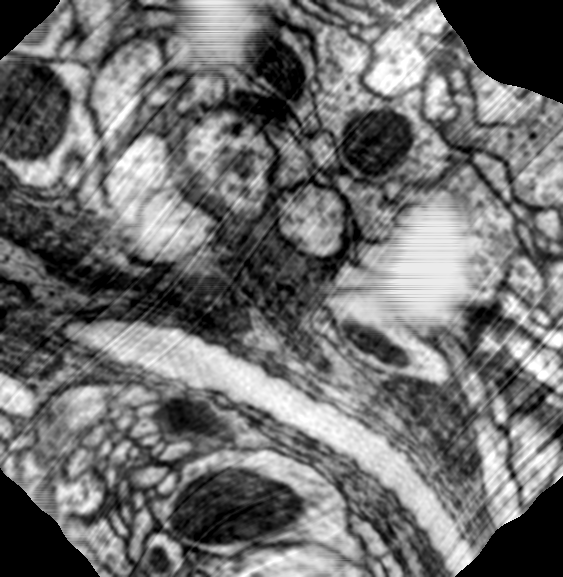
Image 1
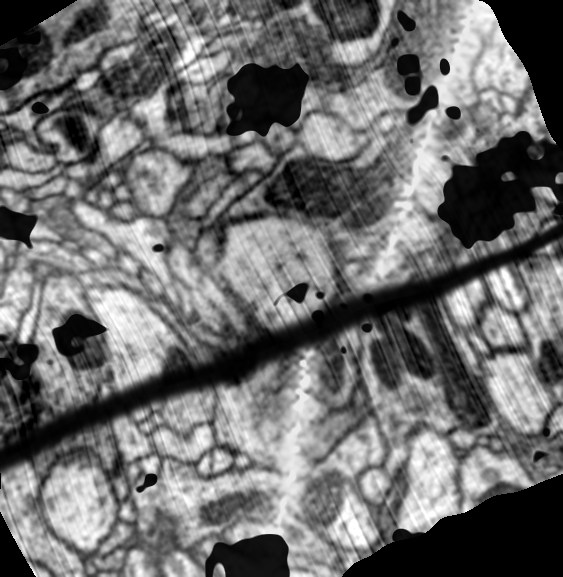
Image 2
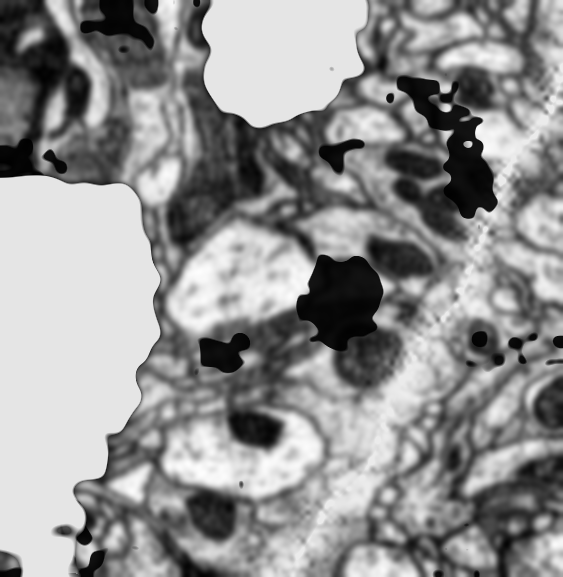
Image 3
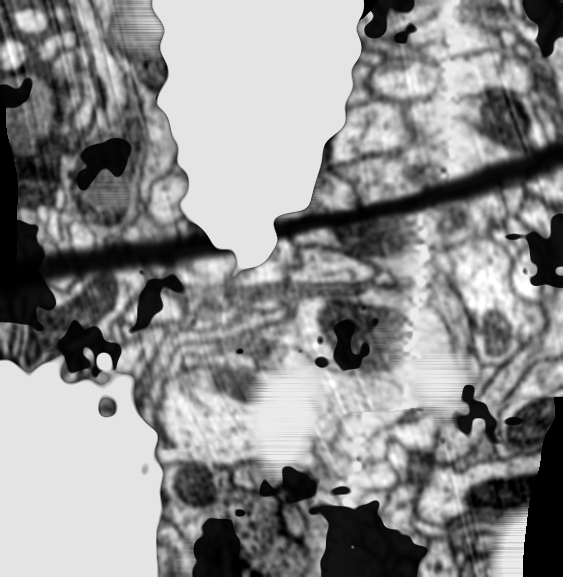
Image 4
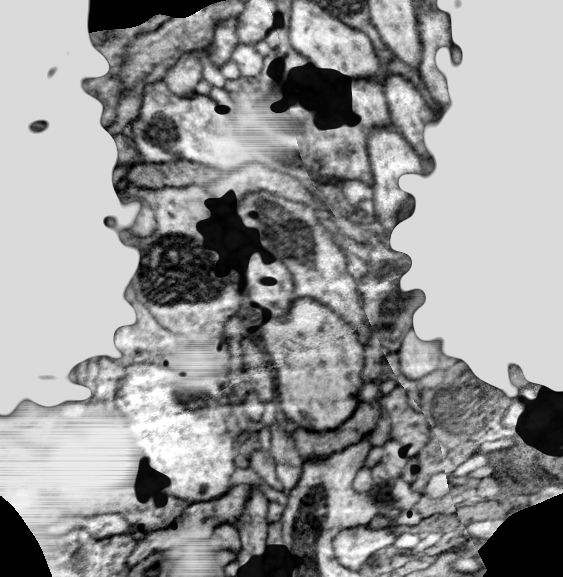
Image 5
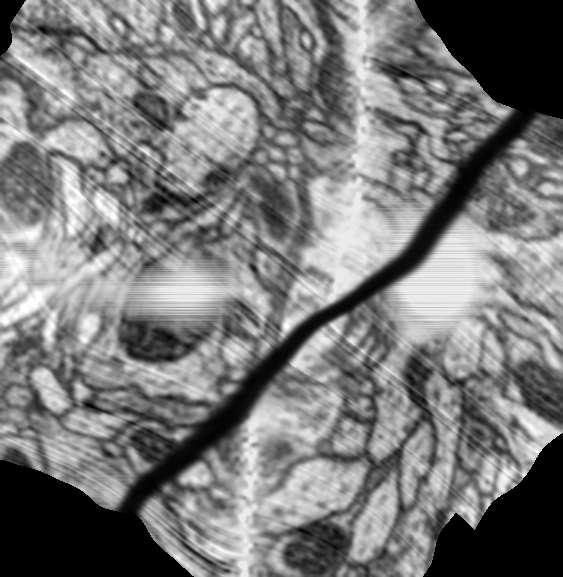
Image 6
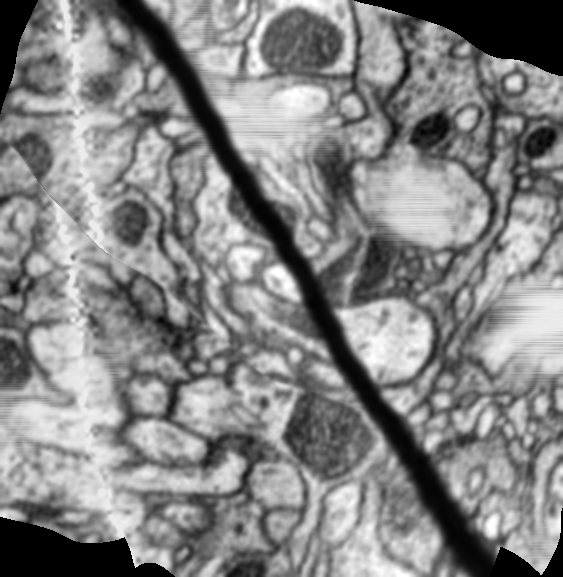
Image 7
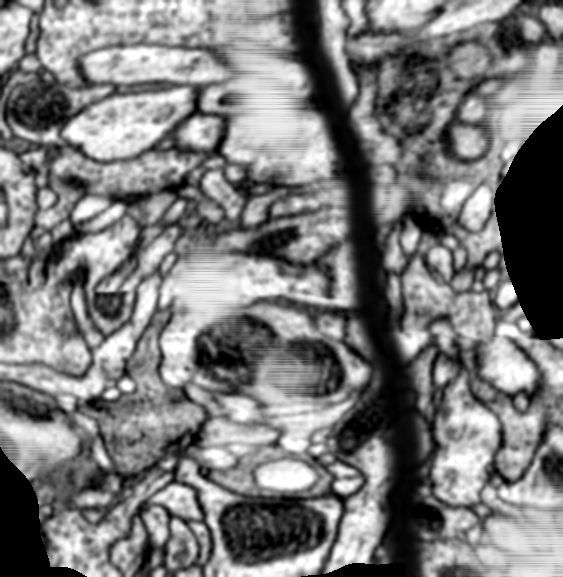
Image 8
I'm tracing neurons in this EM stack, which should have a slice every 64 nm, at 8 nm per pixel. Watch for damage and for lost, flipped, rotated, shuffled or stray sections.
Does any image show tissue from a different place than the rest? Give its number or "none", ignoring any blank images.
1

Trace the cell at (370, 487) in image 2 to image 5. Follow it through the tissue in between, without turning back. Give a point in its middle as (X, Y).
(181, 81)

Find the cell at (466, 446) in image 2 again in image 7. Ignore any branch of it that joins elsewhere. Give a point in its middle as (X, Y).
(37, 264)

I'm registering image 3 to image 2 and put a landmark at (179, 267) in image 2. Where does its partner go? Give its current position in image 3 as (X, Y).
(180, 370)

